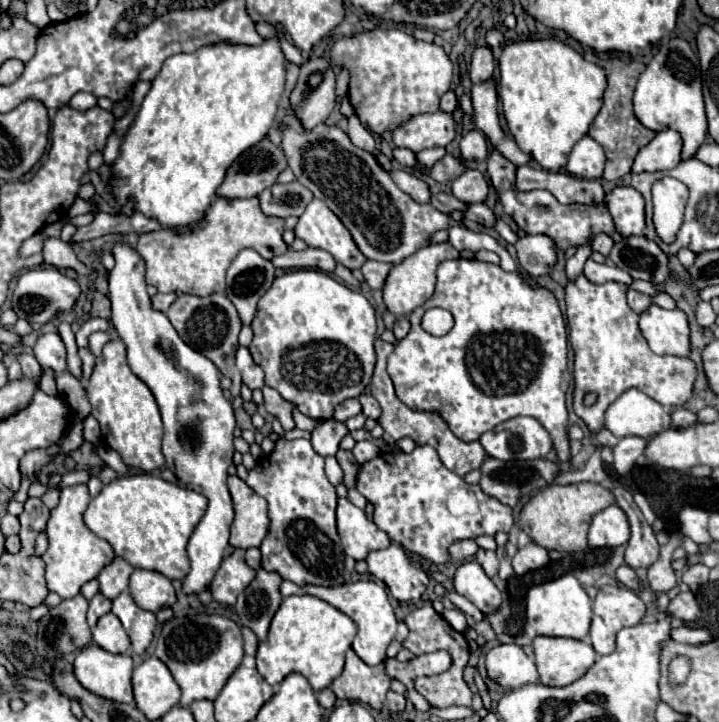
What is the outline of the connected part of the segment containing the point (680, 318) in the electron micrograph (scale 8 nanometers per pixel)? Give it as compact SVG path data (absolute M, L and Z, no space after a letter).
M651 304L643 314L639 314L639 328L655 354L689 354L687 316L679 308L665 310Z

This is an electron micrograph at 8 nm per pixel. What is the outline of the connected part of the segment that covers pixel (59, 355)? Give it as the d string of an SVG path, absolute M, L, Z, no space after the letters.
M57 332L39 336L37 344L33 348L33 354L39 360L41 368L53 368L55 372L65 372L67 370L65 344L63 344L61 336L57 336Z

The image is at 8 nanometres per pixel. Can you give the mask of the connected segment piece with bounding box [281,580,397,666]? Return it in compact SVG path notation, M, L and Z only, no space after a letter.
M285 580L281 584L281 594L283 596L301 596L301 594L311 594L311 596L317 596L325 602L329 602L331 606L335 606L337 610L341 610L343 614L347 614L355 624L357 624L357 636L353 640L353 650L355 654L369 666L375 666L375 664L381 664L387 656L385 656L385 650L387 646L391 644L391 640L395 638L395 632L397 632L397 618L395 618L395 612L393 612L393 606L387 598L387 590L383 584L379 582L373 582L373 580L359 580L359 582L349 582L349 584L341 584L341 586L315 586L315 584L305 584L305 586L299 586L299 584L293 584L289 580Z

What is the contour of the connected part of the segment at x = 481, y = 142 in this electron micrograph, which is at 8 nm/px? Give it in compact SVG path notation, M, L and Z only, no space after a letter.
M475 128L461 138L461 156L471 164L483 162L487 158L487 140L481 130Z

